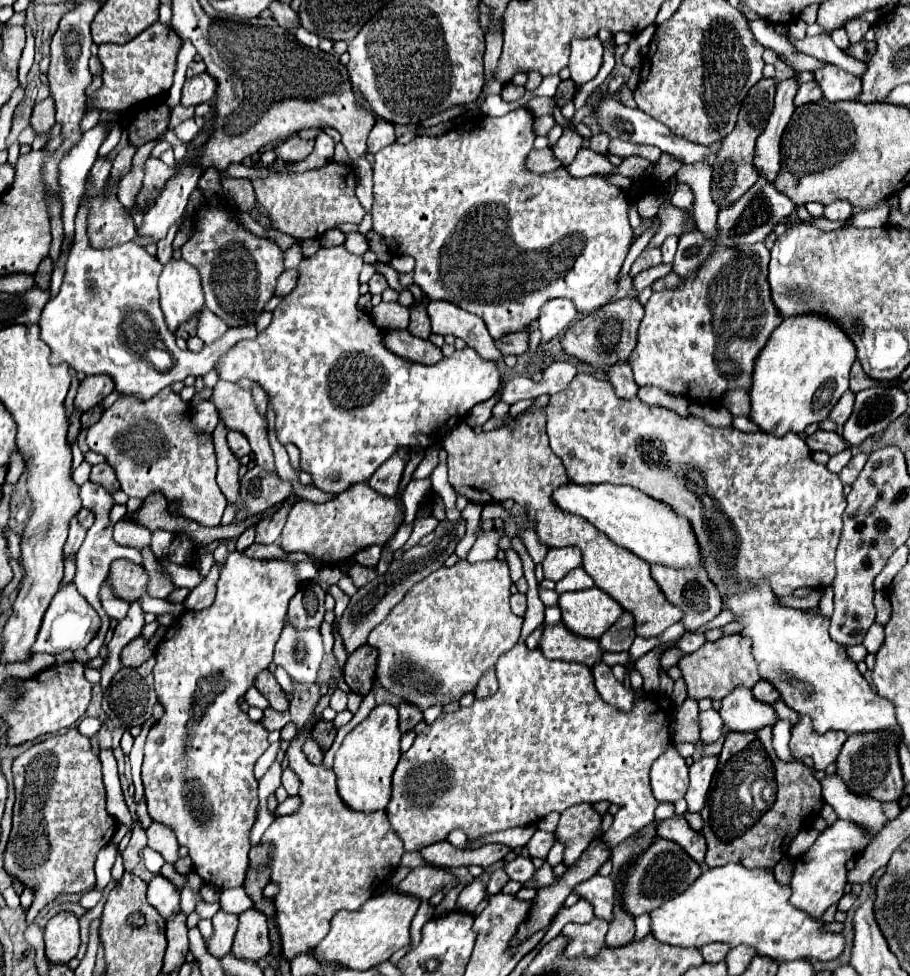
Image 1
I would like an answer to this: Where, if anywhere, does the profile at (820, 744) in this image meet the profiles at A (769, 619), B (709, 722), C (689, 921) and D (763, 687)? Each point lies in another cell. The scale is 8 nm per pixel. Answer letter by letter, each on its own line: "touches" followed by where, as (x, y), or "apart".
A: touches (824, 731)
B: apart
C: apart
D: apart

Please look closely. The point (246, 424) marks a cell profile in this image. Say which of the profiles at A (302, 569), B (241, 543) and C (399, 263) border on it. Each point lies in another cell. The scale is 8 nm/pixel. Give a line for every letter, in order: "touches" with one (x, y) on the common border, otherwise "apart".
A: apart
B: apart
C: apart

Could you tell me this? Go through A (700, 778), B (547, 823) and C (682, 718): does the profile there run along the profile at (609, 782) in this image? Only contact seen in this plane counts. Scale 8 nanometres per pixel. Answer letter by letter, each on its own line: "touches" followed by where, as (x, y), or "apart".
A: apart
B: touches (547, 815)
C: touches (670, 724)

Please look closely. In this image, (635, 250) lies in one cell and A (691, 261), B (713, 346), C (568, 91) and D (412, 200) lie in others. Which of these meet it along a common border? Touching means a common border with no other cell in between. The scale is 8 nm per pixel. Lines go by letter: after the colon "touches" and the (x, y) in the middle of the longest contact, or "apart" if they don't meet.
A: apart
B: apart
C: apart
D: touches (624, 260)

